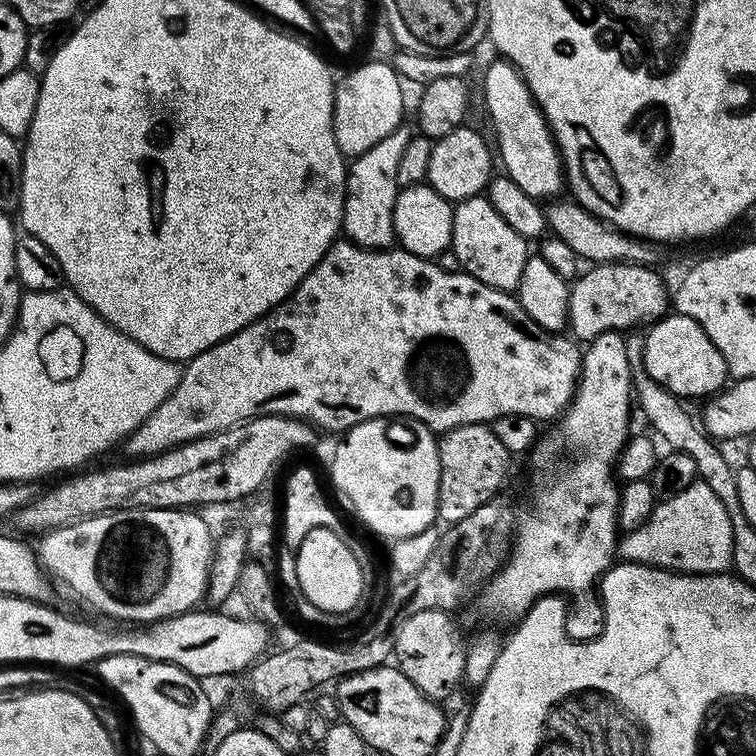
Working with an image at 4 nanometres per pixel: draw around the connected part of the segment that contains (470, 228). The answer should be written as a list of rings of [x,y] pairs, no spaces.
[[[484,194],[459,201],[452,209],[452,217],[454,230],[450,252],[451,255],[456,255],[456,260],[460,263],[457,265],[478,278],[478,282],[486,282],[486,286],[503,292],[515,290],[530,255],[529,241],[506,223],[506,218],[502,218],[502,214],[494,210]]]

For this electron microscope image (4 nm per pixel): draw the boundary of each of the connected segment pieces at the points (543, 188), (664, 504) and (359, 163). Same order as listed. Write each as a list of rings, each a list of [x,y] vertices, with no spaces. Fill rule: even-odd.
[[[496,58],[484,72],[484,108],[496,135],[494,148],[498,160],[504,163],[503,171],[526,194],[537,198],[556,198],[565,191],[566,177],[560,149],[552,136],[544,112],[530,94],[522,74],[509,60]],[[500,151],[500,152],[499,152]],[[561,191],[561,192],[560,192]]]
[[[697,482],[686,486],[682,494],[661,499],[642,526],[619,541],[618,552],[625,561],[634,564],[666,568],[669,572],[710,576],[714,572],[727,573],[733,567],[733,546],[734,534],[731,533],[726,506],[710,490],[710,486]]]
[[[407,126],[395,128],[393,132],[386,134],[386,138],[382,138],[382,142],[378,142],[378,146],[370,146],[370,150],[355,157],[347,165],[342,232],[351,243],[373,250],[391,248],[397,243],[394,202],[401,189],[398,182],[398,165],[406,146],[410,146],[413,135],[413,129],[410,130]]]

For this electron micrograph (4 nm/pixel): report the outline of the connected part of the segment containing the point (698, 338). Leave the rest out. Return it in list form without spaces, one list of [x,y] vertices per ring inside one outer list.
[[[668,314],[651,325],[644,336],[644,360],[650,378],[679,398],[711,397],[730,380],[726,358],[722,358],[718,346],[710,342],[710,334],[689,316]]]

